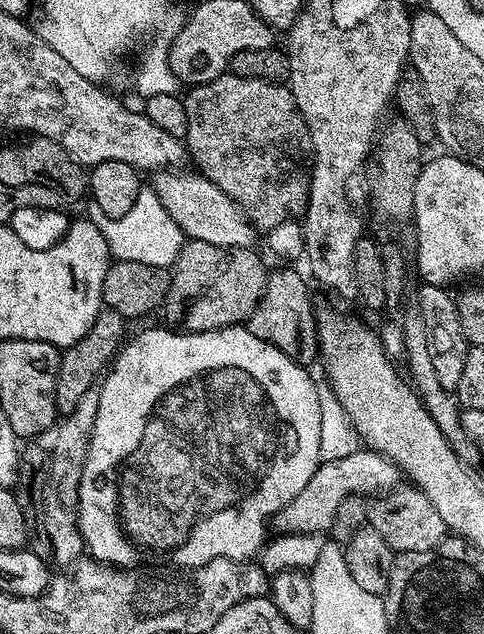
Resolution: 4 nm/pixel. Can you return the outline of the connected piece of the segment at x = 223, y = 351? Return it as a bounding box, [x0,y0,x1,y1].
[78,326,320,570]

